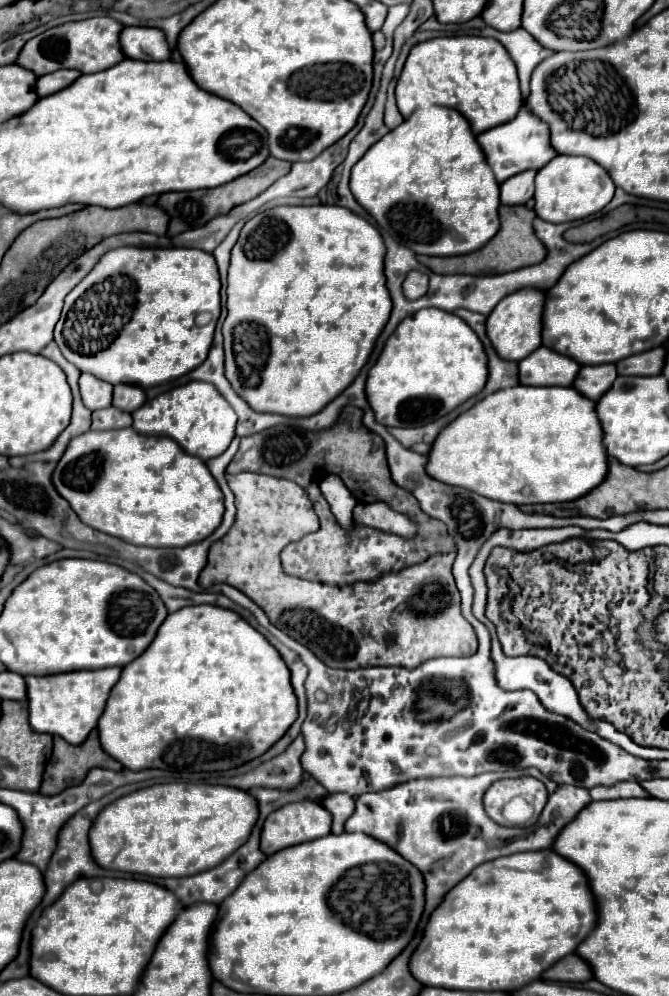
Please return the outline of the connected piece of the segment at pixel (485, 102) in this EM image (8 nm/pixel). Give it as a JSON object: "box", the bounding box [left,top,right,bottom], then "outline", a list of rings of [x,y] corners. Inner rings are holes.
{"box":[396,36,522,134],"outline":[[[450,36],[420,42],[410,50],[396,84],[396,102],[404,118],[426,102],[450,106],[480,134],[482,130],[490,130],[490,126],[514,118],[522,106],[522,96],[516,66],[498,40],[484,36]]]}

